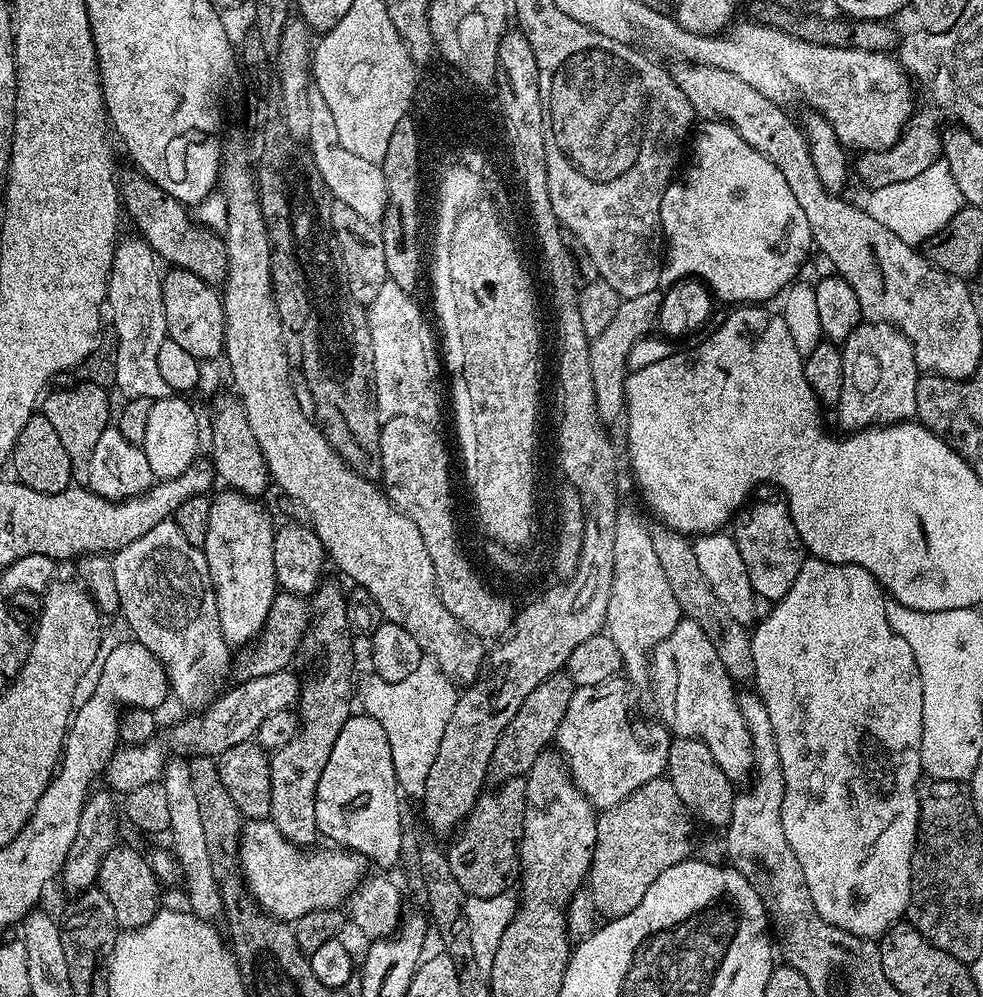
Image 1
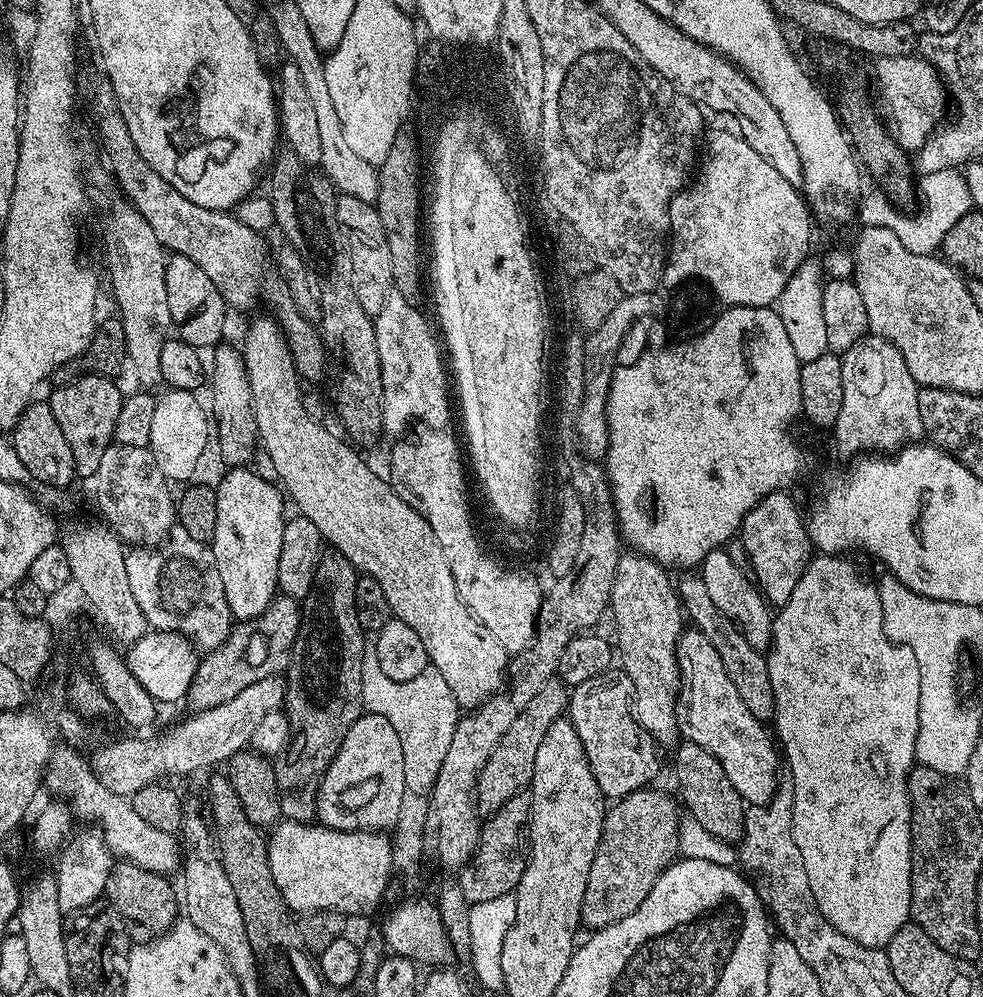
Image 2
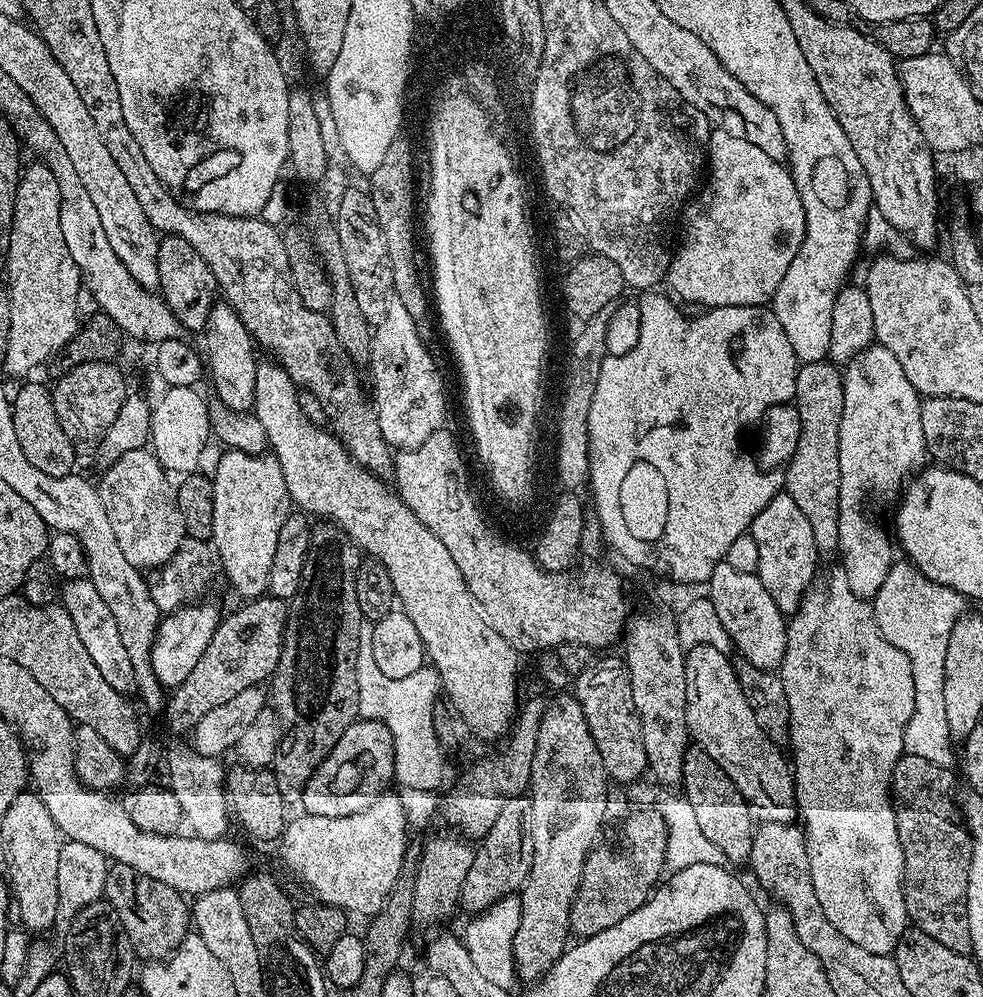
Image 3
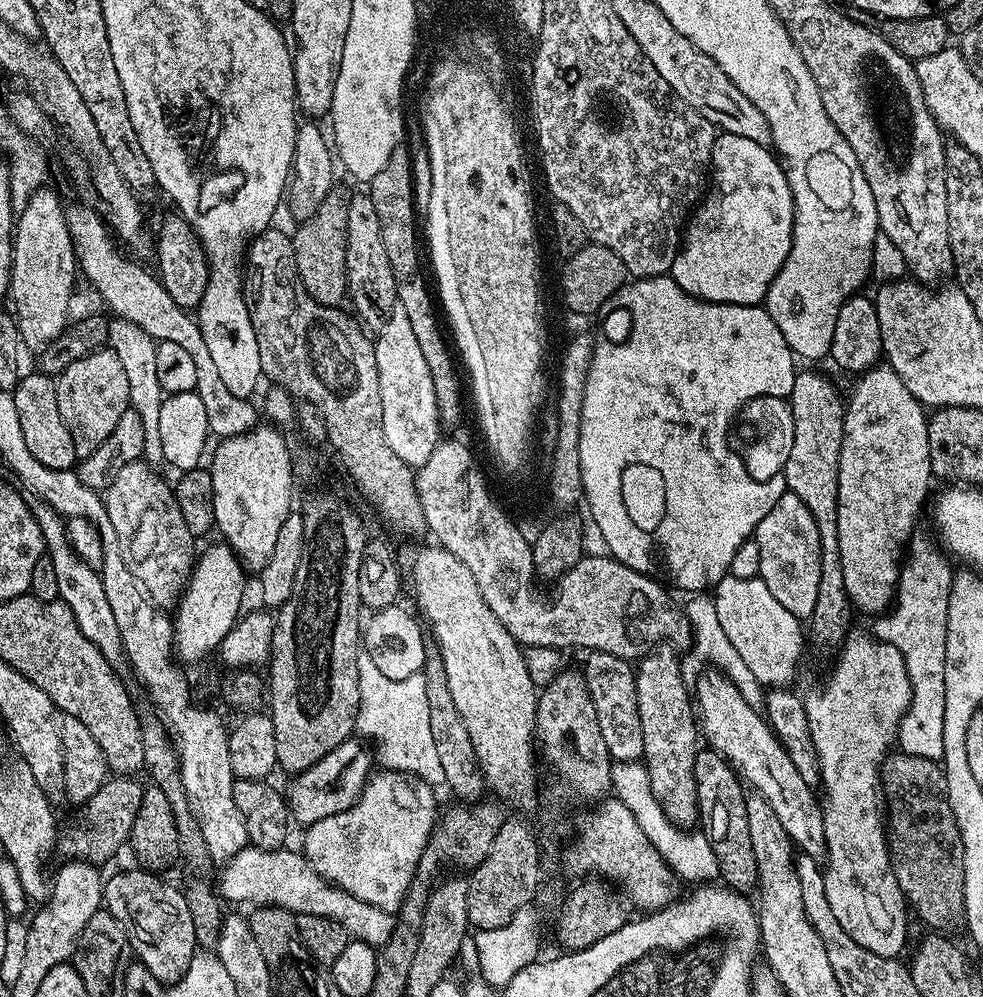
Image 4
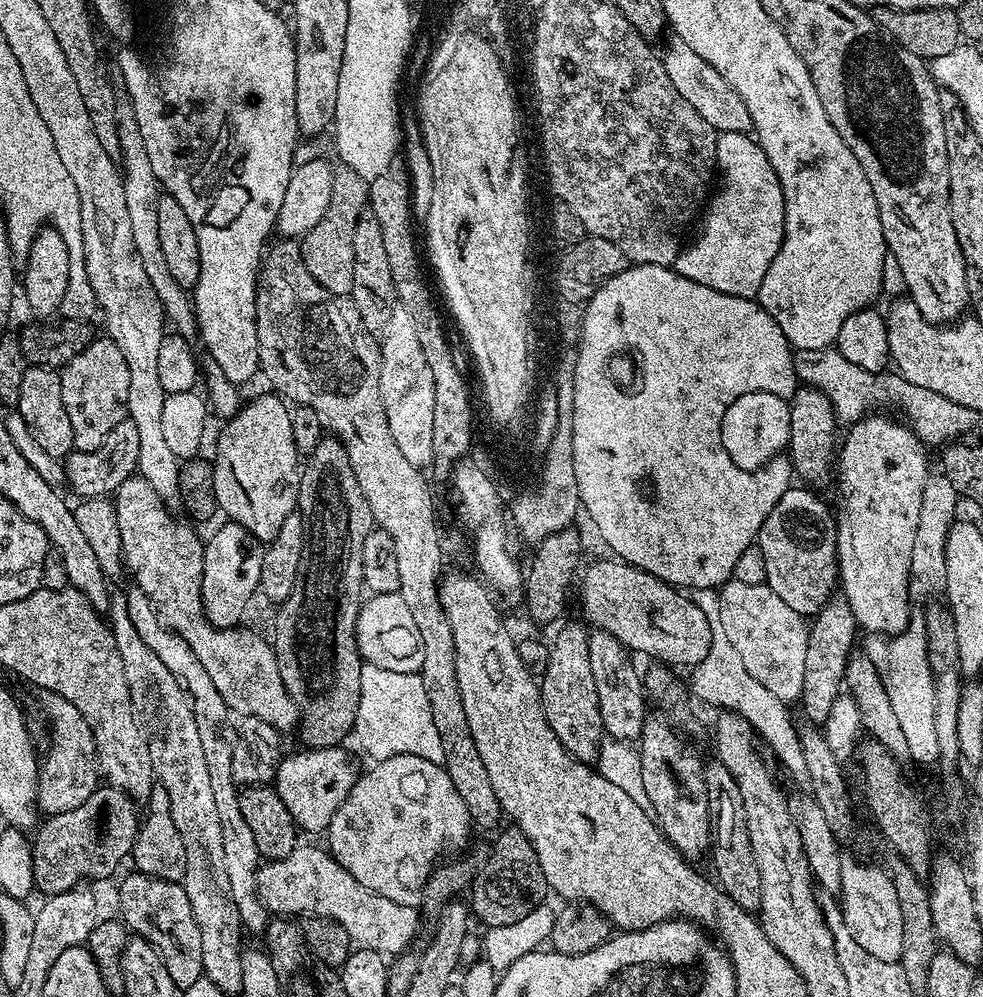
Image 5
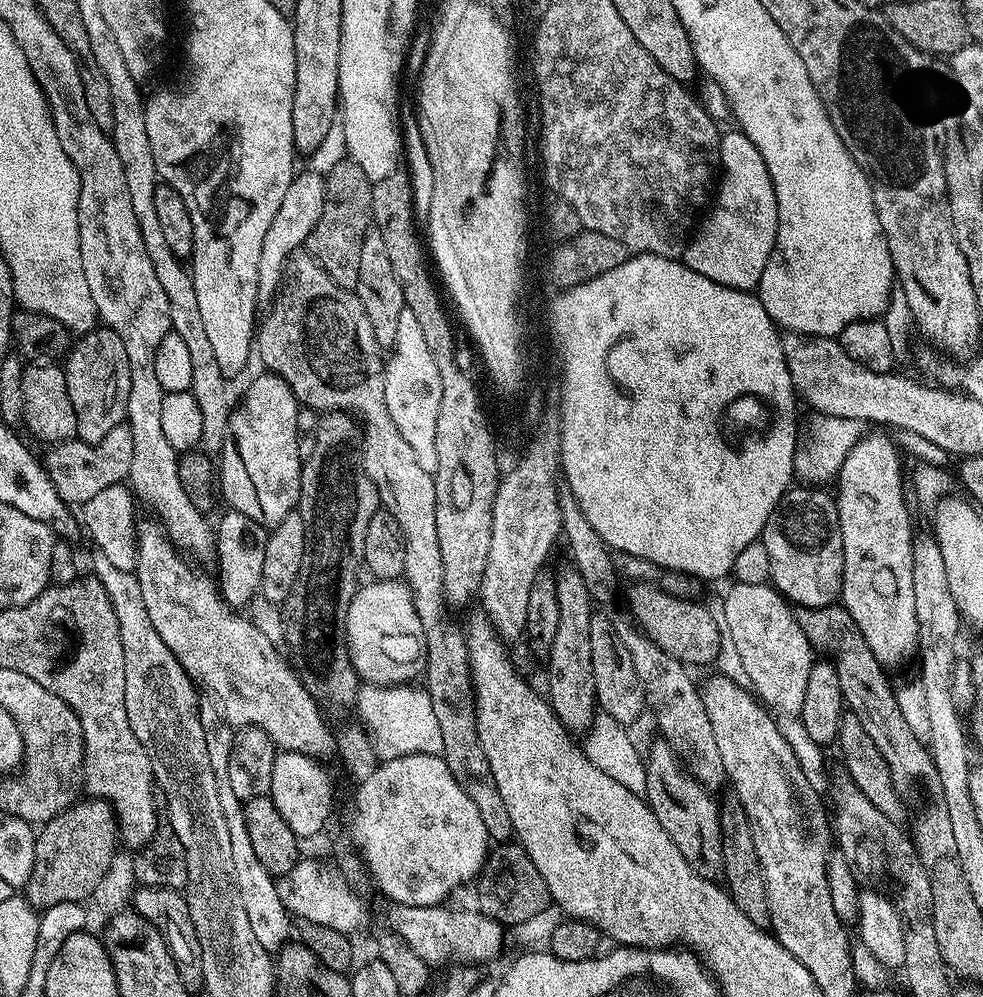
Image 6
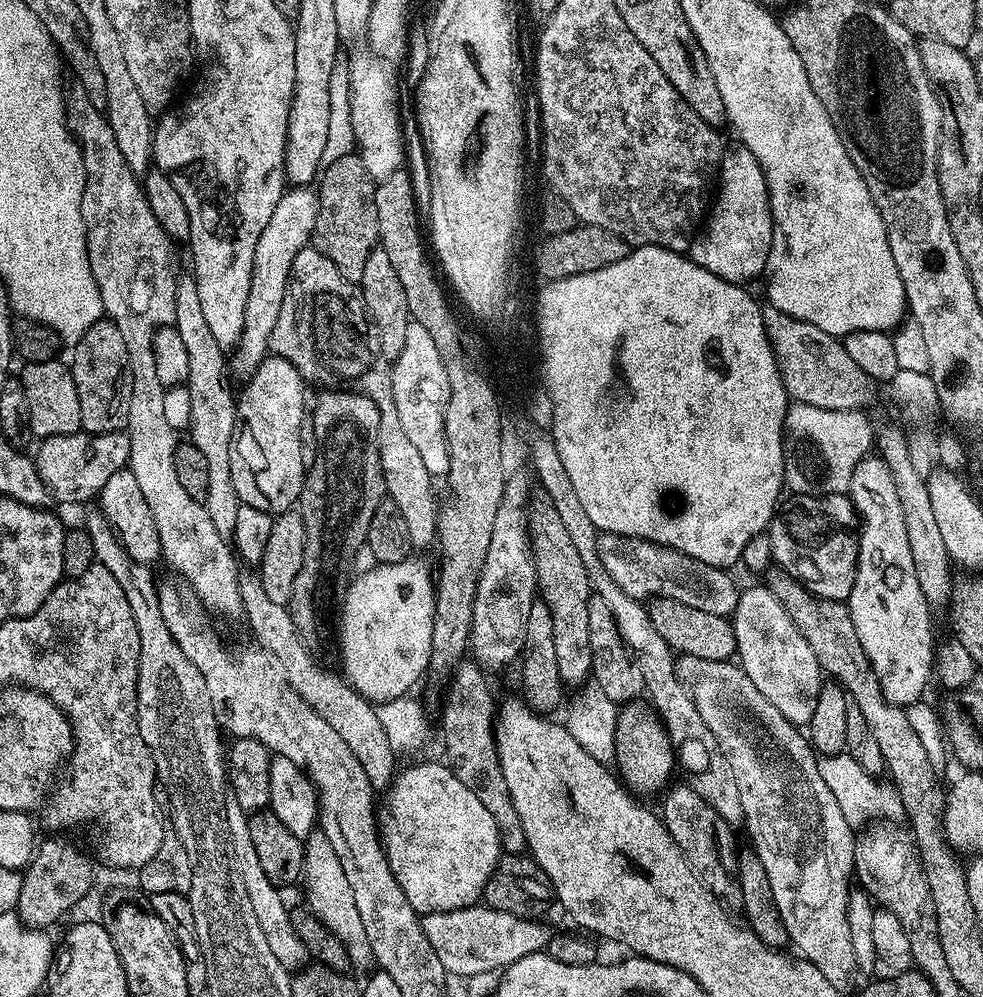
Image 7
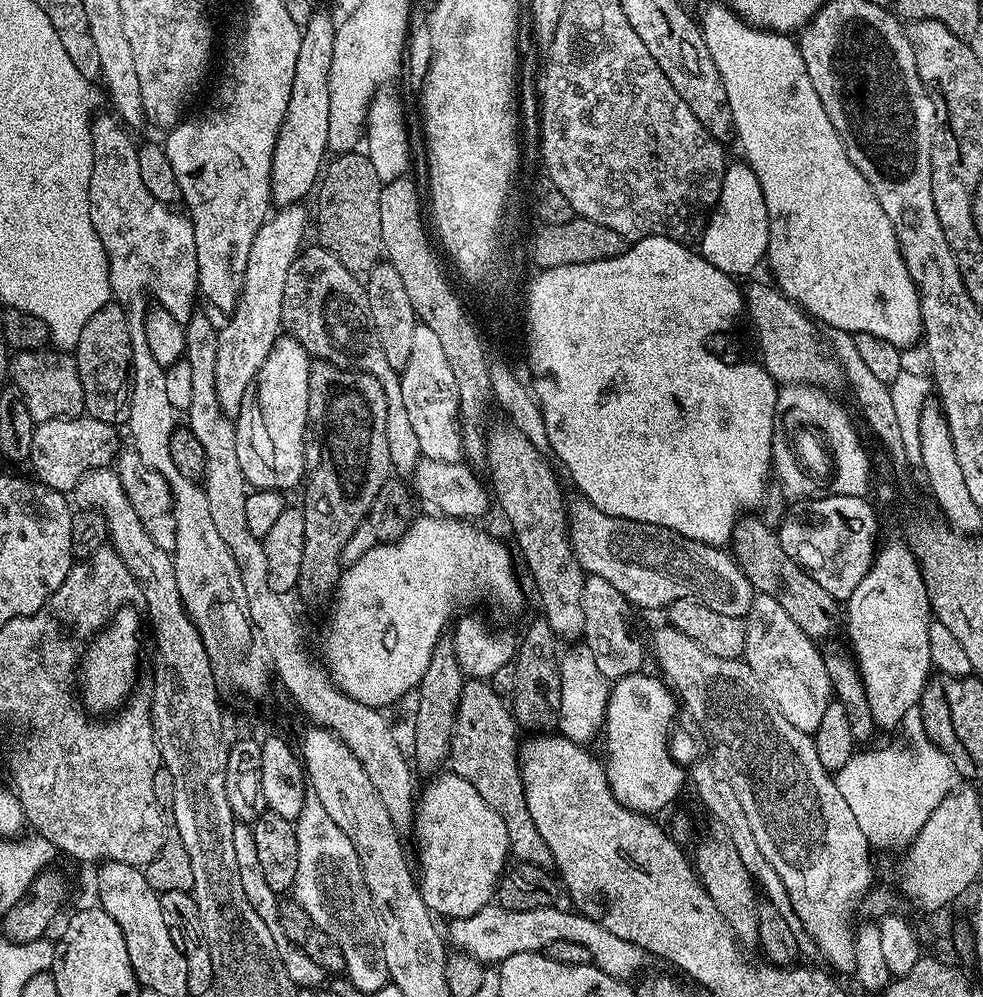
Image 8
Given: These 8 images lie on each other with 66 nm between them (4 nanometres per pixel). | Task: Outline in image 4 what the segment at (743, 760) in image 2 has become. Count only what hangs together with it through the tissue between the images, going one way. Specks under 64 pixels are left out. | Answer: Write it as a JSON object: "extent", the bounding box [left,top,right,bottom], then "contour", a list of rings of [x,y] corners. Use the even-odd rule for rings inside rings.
{"extent":[694,670,825,858],"contour":[[[717,670],[701,671],[696,679],[694,687],[694,704],[698,709],[698,728],[706,739],[707,747],[713,752],[724,757],[729,764],[736,770],[736,775],[755,795],[761,796],[770,806],[770,810],[774,810],[774,814],[778,818],[778,822],[782,822],[782,830],[786,830],[786,834],[792,839],[793,845],[803,855],[815,856],[817,858],[825,855],[824,851],[824,811],[818,796],[814,793],[813,785],[806,783],[802,778],[802,774],[798,774],[798,770],[794,766],[794,762],[790,762],[790,754],[780,744],[776,733],[755,707],[747,704],[745,698],[739,693],[738,686],[734,682],[728,680],[723,672]]]}

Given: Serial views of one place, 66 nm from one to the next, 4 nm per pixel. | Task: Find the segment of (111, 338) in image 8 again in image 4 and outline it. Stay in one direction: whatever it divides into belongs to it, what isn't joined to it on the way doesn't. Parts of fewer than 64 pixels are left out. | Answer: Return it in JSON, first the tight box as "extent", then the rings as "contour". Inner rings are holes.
{"extent":[55,346,130,457],"contour":[[[105,346],[78,358],[78,362],[70,362],[70,366],[55,377],[55,381],[58,410],[62,410],[62,418],[74,438],[77,457],[94,454],[94,450],[98,450],[98,446],[110,438],[110,430],[118,426],[118,418],[130,410],[130,382],[126,382],[126,369],[122,361],[118,354]]]}

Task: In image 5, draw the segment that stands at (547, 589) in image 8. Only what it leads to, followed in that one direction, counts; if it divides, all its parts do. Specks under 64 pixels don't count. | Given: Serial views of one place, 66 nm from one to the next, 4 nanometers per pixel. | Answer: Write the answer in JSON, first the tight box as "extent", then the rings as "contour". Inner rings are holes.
{"extent":[539,625,605,765],"contour":[[[559,625],[560,633],[550,640],[548,661],[543,675],[539,677],[540,701],[550,730],[562,742],[562,746],[575,760],[591,765],[597,759],[605,739],[602,714],[598,710],[598,690],[594,690],[594,674],[590,674],[589,625]]]}

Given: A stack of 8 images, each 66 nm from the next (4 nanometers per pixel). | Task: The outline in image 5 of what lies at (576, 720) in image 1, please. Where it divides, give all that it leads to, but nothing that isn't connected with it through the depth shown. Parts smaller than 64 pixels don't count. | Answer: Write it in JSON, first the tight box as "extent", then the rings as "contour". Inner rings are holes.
{"extent":[588,630,646,742],"contour":[[[599,630],[589,631],[588,645],[590,674],[594,674],[594,690],[598,690],[598,710],[602,714],[605,733],[616,742],[639,741],[646,719],[646,693],[641,673],[632,669],[633,657],[629,649],[622,642],[618,642],[614,634]]]}

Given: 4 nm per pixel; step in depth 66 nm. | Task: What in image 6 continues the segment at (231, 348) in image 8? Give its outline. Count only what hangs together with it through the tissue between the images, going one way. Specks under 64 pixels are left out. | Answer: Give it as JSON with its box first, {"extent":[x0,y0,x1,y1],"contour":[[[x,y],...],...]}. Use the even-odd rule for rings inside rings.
{"extent":[258,170,326,306],"contour":[[[311,170],[303,171],[293,175],[290,190],[286,190],[282,197],[282,206],[278,206],[278,214],[274,214],[274,222],[270,222],[270,230],[266,230],[266,238],[262,241],[262,258],[258,258],[258,301],[264,306],[271,305],[276,299],[289,254],[297,251],[303,245],[300,243],[311,237],[318,218],[322,218],[326,198],[324,177]]]}

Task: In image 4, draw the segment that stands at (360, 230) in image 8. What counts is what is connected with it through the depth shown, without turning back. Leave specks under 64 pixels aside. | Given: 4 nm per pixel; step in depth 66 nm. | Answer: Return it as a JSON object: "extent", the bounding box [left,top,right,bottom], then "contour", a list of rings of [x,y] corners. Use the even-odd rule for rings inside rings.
{"extent":[292,194,348,308],"contour":[[[330,194],[318,206],[310,219],[303,221],[292,236],[296,269],[302,286],[309,296],[331,308],[340,308],[348,296],[348,271],[346,270],[346,218],[348,217],[348,200],[345,197]]]}

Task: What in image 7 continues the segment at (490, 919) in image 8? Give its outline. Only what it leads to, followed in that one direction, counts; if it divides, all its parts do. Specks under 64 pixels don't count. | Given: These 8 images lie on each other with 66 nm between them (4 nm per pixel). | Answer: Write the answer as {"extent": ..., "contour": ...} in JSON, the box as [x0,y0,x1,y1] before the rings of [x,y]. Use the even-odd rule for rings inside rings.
{"extent":[422,906,550,978],"contour":[[[487,906],[430,912],[423,917],[422,923],[426,938],[430,946],[434,946],[434,954],[438,954],[438,962],[442,962],[444,971],[461,978],[483,974],[486,970],[500,972],[518,962],[518,958],[543,952],[550,935],[549,925],[539,919],[506,914]]]}

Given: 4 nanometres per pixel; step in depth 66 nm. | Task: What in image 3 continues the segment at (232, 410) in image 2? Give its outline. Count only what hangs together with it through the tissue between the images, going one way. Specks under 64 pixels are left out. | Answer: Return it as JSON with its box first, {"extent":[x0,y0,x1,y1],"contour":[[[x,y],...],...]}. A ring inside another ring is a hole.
{"extent":[208,303,258,410],"contour":[[[217,303],[208,315],[208,368],[212,371],[212,384],[216,387],[215,397],[229,407],[244,410],[254,405],[254,378],[258,363],[257,345],[242,326],[238,314],[227,303]]]}

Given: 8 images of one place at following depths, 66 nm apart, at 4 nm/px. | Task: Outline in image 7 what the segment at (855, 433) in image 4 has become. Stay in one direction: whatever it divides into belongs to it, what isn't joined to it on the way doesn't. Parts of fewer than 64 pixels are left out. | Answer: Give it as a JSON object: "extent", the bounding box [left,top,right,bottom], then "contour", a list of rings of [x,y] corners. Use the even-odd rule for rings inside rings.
{"extent":[846,454,934,706],"contour":[[[869,454],[854,466],[854,474],[850,478],[847,497],[858,513],[858,562],[856,563],[856,577],[854,586],[850,590],[846,601],[850,610],[850,618],[854,622],[854,630],[858,630],[858,642],[862,642],[862,650],[866,650],[866,658],[870,666],[874,666],[874,674],[882,686],[882,694],[890,704],[907,706],[915,704],[917,700],[925,695],[928,688],[928,679],[934,676],[934,643],[932,644],[932,618],[926,598],[922,594],[922,586],[918,586],[918,574],[914,574],[914,554],[910,554],[910,538],[906,538],[906,518],[902,518],[902,505],[898,503],[898,490],[894,487],[894,477],[890,475],[890,466],[880,459],[879,455]]]}

